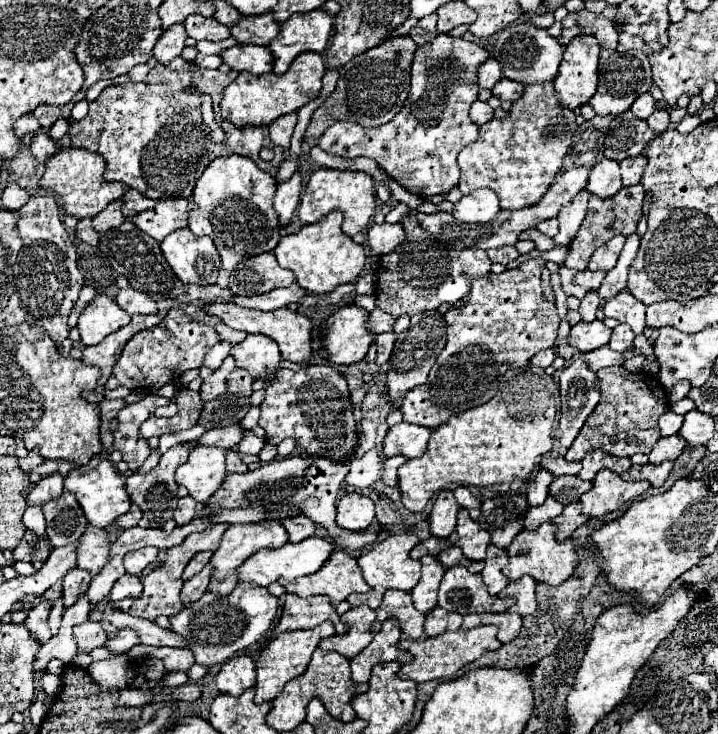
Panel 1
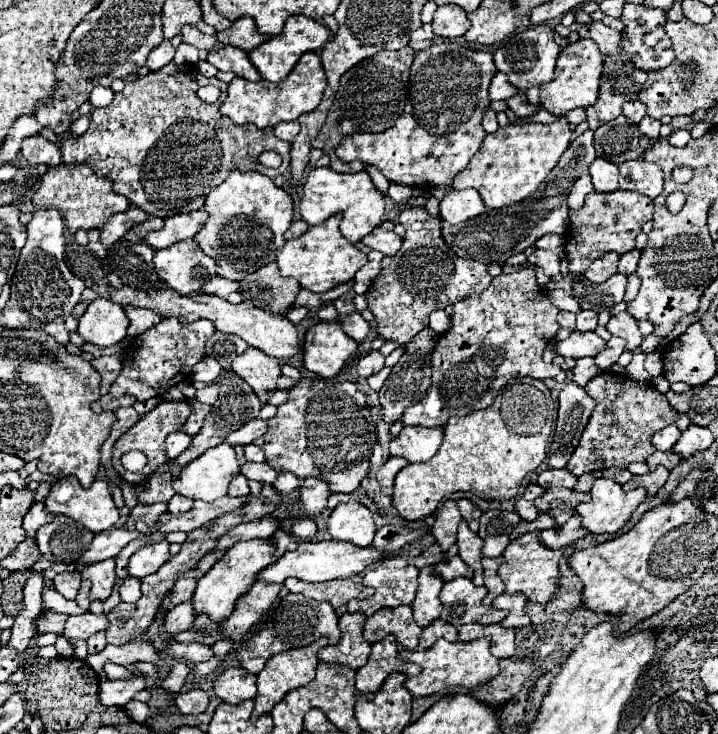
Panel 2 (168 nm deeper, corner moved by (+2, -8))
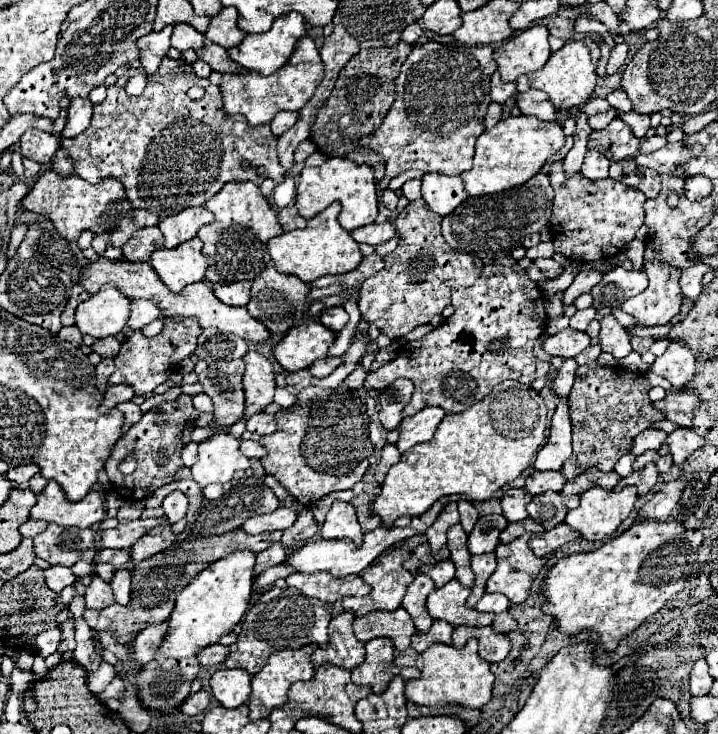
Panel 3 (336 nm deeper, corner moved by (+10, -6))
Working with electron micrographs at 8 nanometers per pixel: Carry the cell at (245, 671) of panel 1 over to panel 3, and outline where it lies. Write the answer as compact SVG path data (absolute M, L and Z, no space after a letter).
M220 669L212 675L210 687L220 705L236 709L250 697L250 679L252 677L244 669Z

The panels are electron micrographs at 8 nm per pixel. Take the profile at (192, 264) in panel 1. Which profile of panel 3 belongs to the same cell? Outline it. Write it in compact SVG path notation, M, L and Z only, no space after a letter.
M198 237L180 243L174 249L158 249L152 253L150 265L156 269L164 285L168 285L170 291L180 293L186 285L204 281L206 273L206 259L200 253L202 241Z

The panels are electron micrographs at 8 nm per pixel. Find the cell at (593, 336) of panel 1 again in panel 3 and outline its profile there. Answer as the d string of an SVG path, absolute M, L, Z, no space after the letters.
M562 329L556 335L550 335L544 343L542 349L548 355L558 355L558 357L576 357L590 345L590 337L586 333L574 331L574 329Z

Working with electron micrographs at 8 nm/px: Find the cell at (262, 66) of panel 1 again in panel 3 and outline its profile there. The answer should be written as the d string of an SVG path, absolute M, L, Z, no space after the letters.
M208 43L202 49L196 51L198 59L206 61L214 71L218 73L246 73L244 67L240 67L238 63L234 63L228 55L228 51L224 47L220 47L218 43Z

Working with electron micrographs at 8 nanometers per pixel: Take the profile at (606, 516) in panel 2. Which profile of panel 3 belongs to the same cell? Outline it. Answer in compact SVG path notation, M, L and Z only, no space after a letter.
M592 487L580 495L580 507L568 511L564 523L588 541L602 541L630 515L636 499L636 487L624 487L622 491Z

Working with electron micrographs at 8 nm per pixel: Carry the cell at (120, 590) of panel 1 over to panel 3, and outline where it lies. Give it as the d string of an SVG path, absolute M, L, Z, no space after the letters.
M116 571L110 585L114 589L116 603L126 605L130 601L130 571Z

